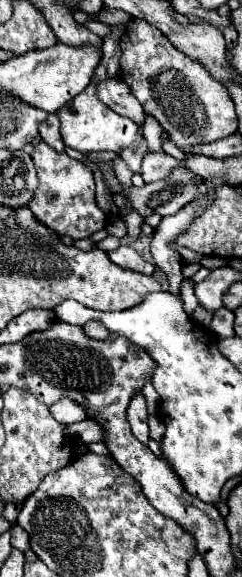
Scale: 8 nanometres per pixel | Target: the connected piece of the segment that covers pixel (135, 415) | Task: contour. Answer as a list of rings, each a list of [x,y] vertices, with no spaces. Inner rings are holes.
[[[137,392],[127,408],[127,420],[131,424],[131,432],[133,436],[143,442],[149,444],[149,426],[147,426],[147,404],[145,404],[145,396],[141,392]]]

